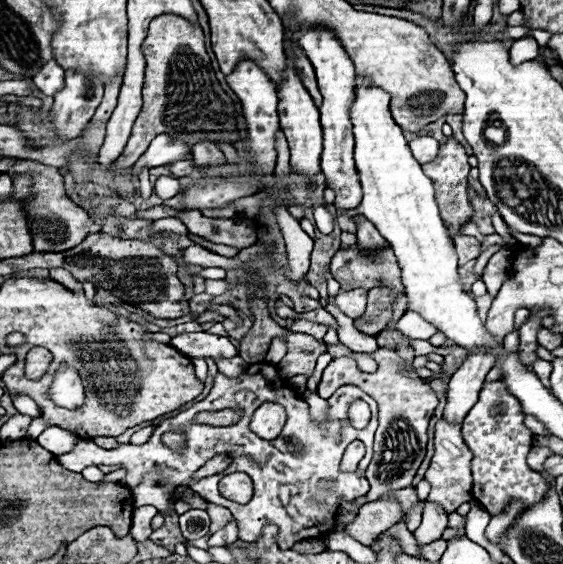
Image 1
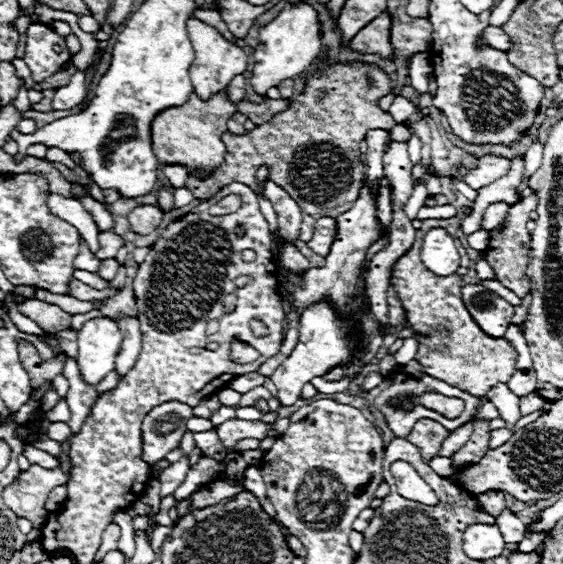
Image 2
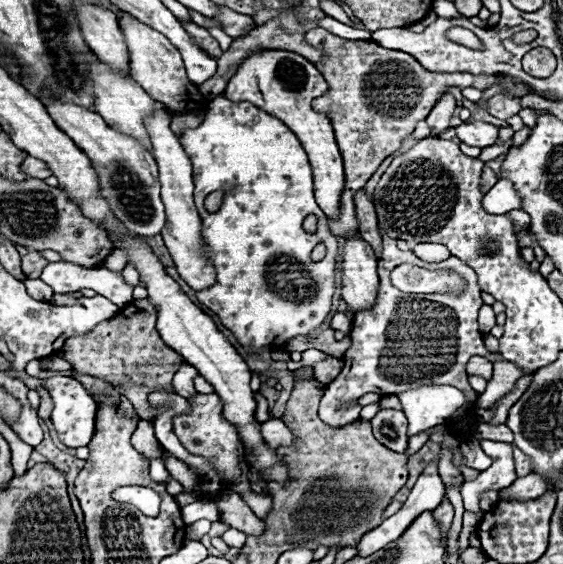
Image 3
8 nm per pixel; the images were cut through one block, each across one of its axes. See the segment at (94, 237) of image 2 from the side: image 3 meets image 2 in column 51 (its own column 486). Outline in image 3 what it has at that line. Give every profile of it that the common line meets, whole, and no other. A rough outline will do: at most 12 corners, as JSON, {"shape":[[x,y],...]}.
{"shape":[[498,180],[484,196],[490,214],[520,208],[510,180]]}

